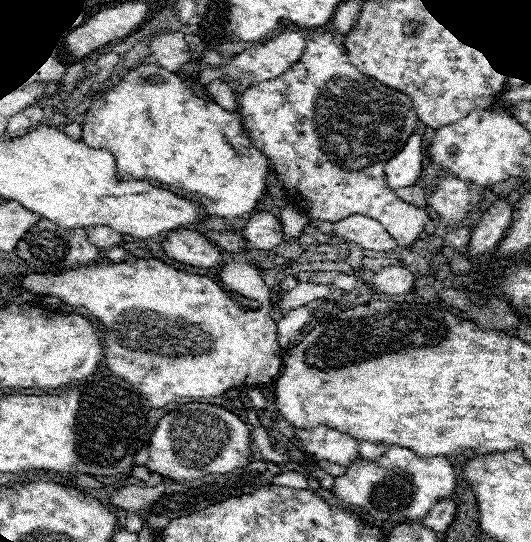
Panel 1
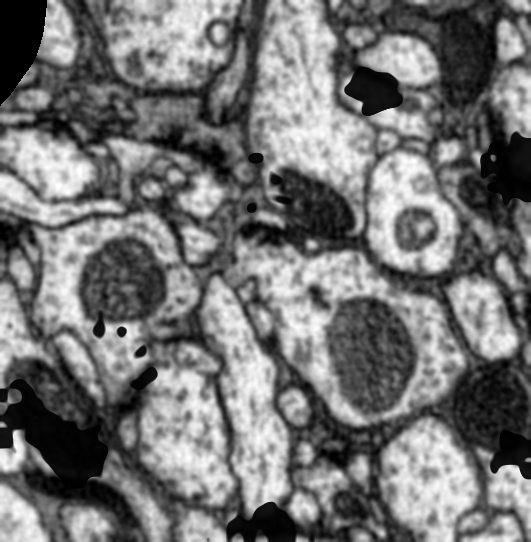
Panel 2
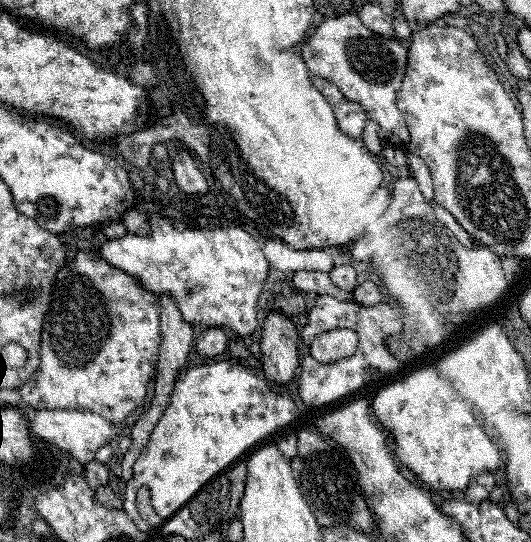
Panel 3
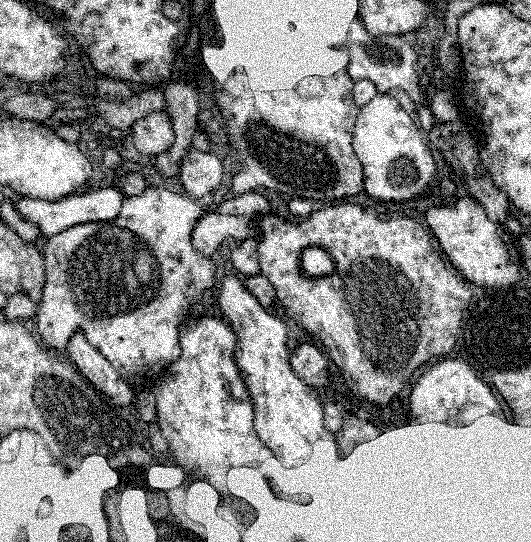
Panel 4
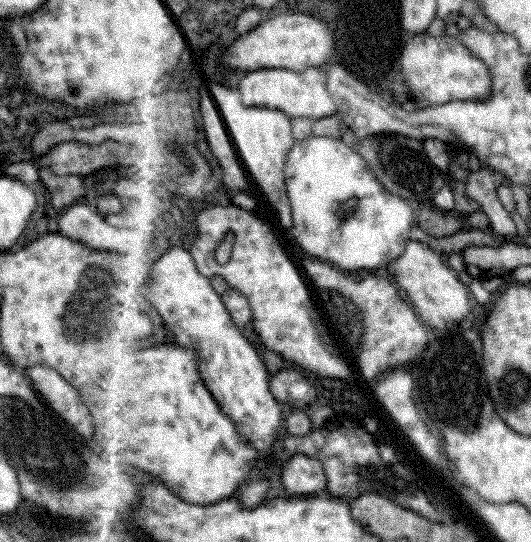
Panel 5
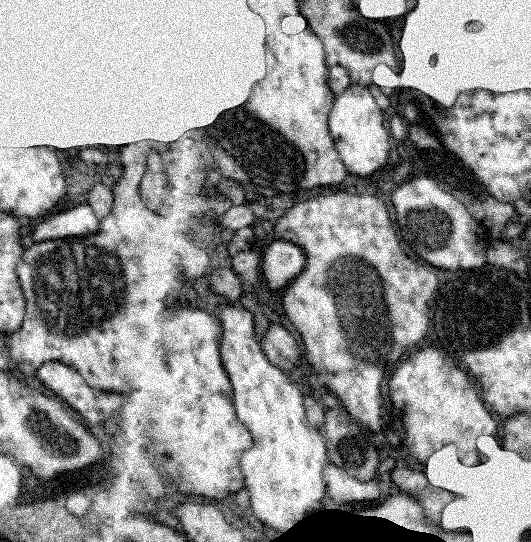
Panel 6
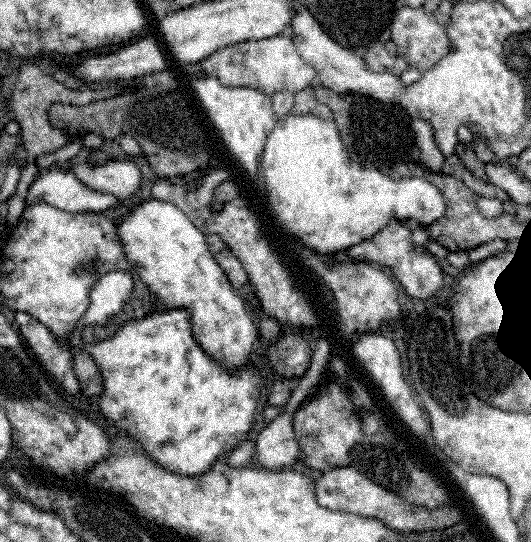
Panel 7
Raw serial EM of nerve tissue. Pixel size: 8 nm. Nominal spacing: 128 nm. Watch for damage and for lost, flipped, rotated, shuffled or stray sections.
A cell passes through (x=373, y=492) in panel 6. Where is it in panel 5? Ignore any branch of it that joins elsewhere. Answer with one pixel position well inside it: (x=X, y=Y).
(x=303, y=476)

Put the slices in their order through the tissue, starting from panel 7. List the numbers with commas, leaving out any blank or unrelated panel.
7, 5, 2, 4, 6, 1, 3

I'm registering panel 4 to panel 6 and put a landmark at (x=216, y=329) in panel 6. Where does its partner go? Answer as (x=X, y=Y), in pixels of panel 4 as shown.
(x=240, y=338)

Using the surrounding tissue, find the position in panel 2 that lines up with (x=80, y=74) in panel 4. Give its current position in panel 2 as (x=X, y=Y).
(x=112, y=77)

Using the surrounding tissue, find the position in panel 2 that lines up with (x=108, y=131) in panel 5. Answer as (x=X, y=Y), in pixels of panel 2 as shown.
(x=165, y=115)

